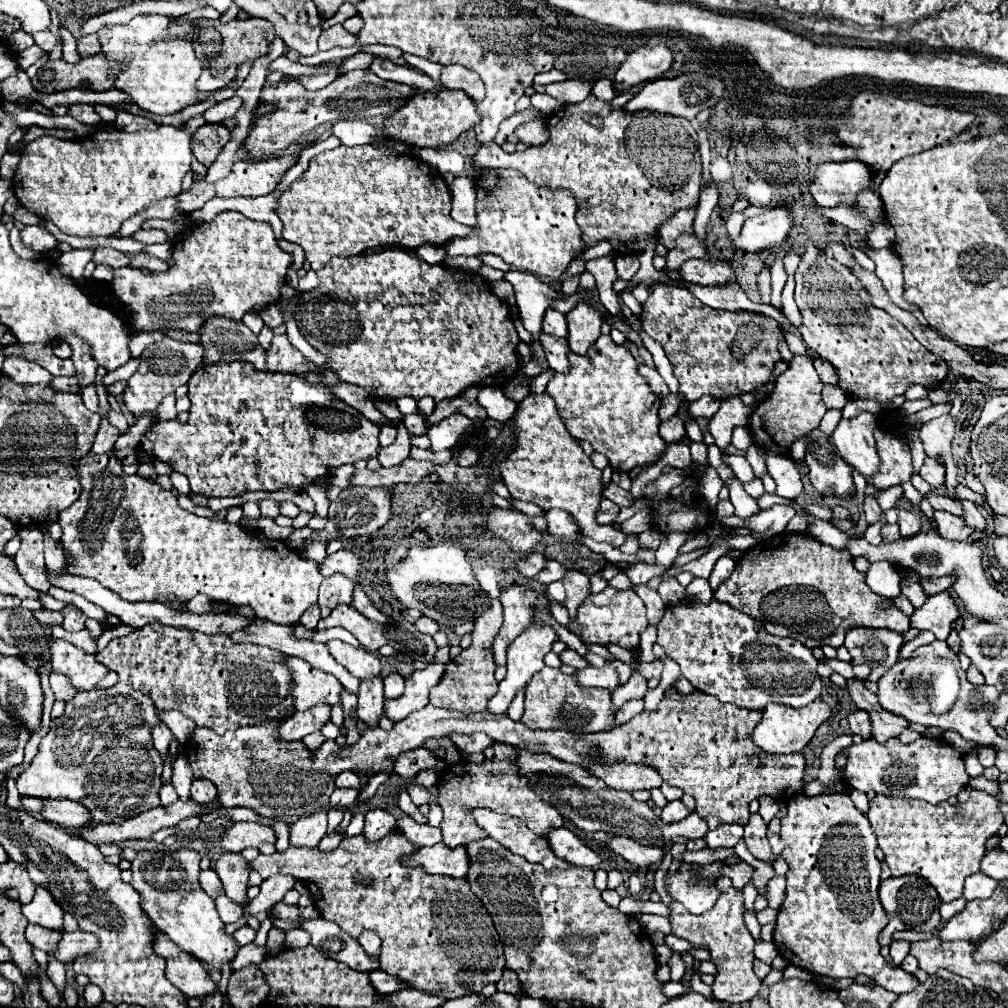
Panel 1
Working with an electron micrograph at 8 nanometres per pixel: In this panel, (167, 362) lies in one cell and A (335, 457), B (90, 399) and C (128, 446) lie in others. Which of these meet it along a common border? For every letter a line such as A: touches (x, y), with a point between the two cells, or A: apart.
A: touches (193, 374)
B: apart
C: touches (144, 415)

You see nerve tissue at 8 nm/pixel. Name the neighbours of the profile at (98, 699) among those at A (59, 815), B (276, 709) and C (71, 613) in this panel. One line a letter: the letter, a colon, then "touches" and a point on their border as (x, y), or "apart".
A: touches (73, 801)
B: touches (139, 691)
C: apart

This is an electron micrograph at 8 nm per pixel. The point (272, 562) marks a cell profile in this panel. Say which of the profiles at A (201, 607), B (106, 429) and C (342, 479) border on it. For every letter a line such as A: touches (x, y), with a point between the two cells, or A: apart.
A: touches (201, 594)
B: touches (101, 453)
C: apart

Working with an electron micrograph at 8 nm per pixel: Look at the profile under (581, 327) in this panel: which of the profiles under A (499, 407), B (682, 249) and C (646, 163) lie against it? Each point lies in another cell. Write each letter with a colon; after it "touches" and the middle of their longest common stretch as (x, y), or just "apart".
A: apart
B: apart
C: apart

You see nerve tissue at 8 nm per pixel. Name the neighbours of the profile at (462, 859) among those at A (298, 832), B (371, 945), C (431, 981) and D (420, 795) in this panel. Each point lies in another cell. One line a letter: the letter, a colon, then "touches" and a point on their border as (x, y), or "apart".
A: apart
B: apart
C: touches (427, 871)
D: apart

